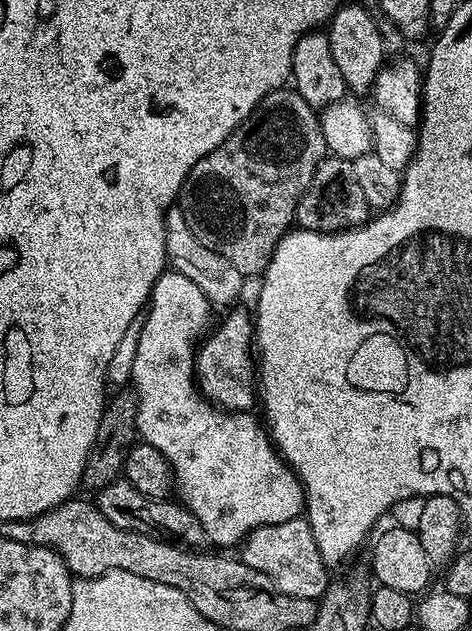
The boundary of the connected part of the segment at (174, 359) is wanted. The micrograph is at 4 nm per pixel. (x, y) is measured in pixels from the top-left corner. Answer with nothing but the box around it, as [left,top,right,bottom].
[130,269,304,549]

